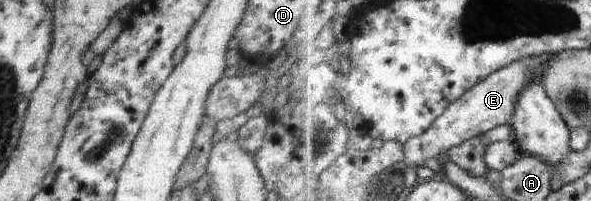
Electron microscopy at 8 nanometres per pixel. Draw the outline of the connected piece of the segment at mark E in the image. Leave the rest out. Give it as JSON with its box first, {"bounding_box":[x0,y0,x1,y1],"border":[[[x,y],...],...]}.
{"bounding_box":[405,58,551,168],"border":[[[551,58],[521,59],[478,83],[477,87],[473,87],[473,90],[465,93],[463,98],[454,102],[448,111],[445,111],[445,114],[441,115],[436,123],[433,123],[432,130],[427,131],[424,135],[413,137],[408,142],[405,161],[415,168],[422,167],[423,161],[426,159],[447,158],[455,147],[459,147],[475,137],[484,136],[497,126],[511,125],[515,107],[519,104],[523,91],[531,85],[531,80],[544,79],[545,71],[549,67],[548,61]]]}

